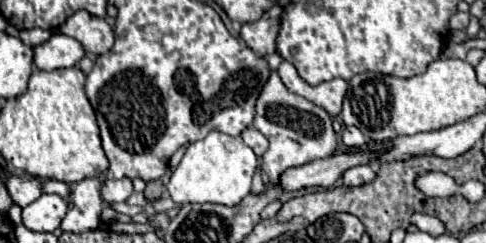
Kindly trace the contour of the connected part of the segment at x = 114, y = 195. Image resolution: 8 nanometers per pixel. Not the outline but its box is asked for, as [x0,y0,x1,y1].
[101,178,133,202]

